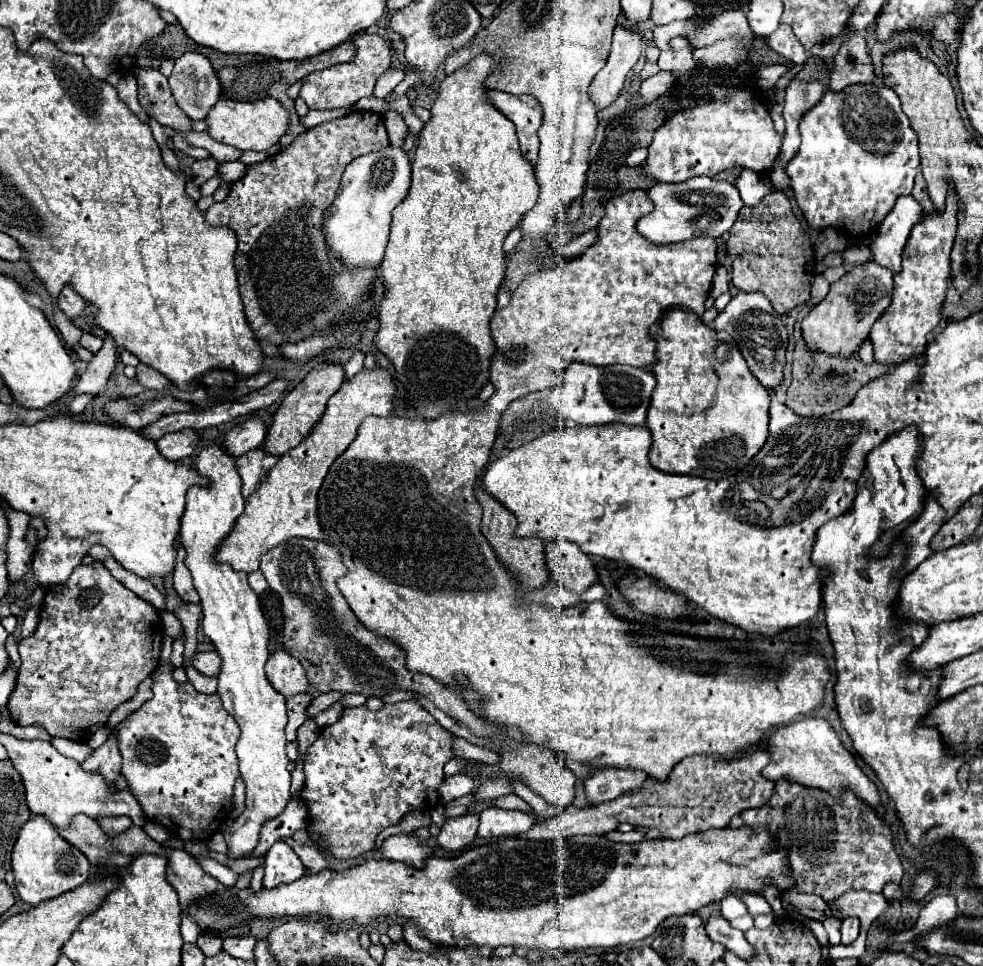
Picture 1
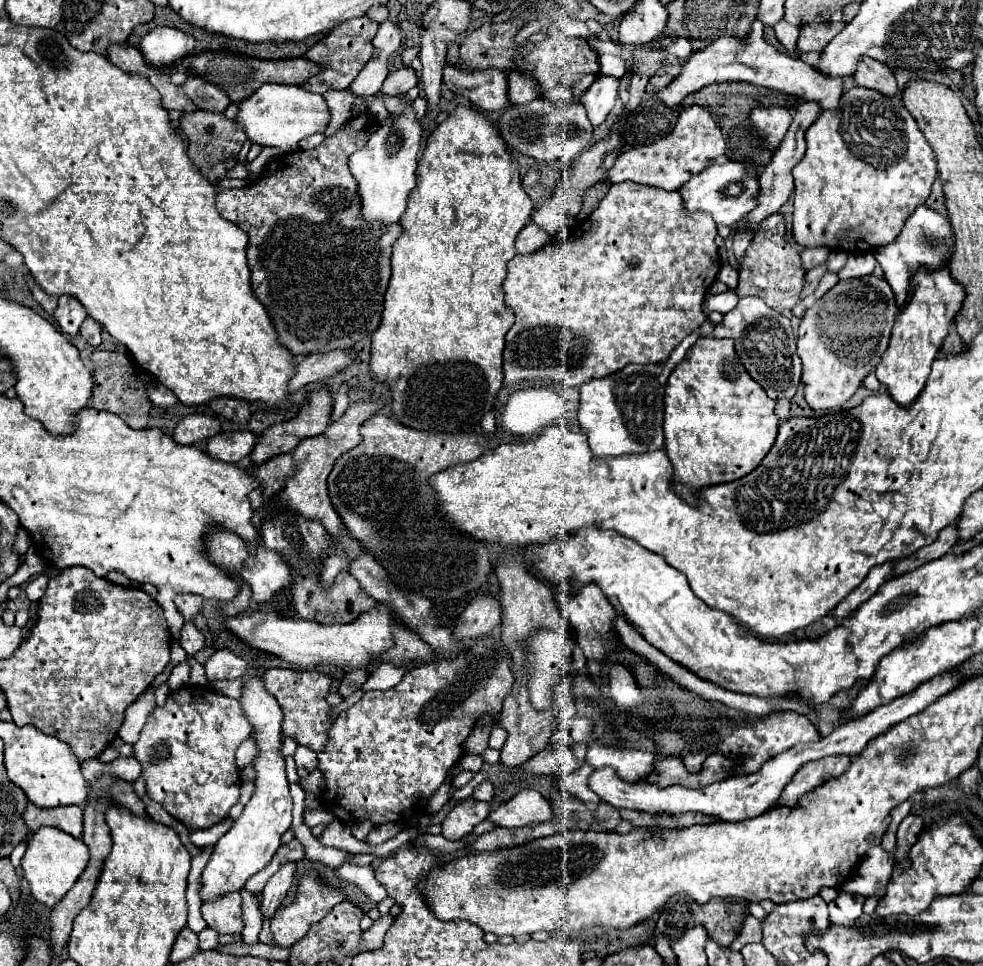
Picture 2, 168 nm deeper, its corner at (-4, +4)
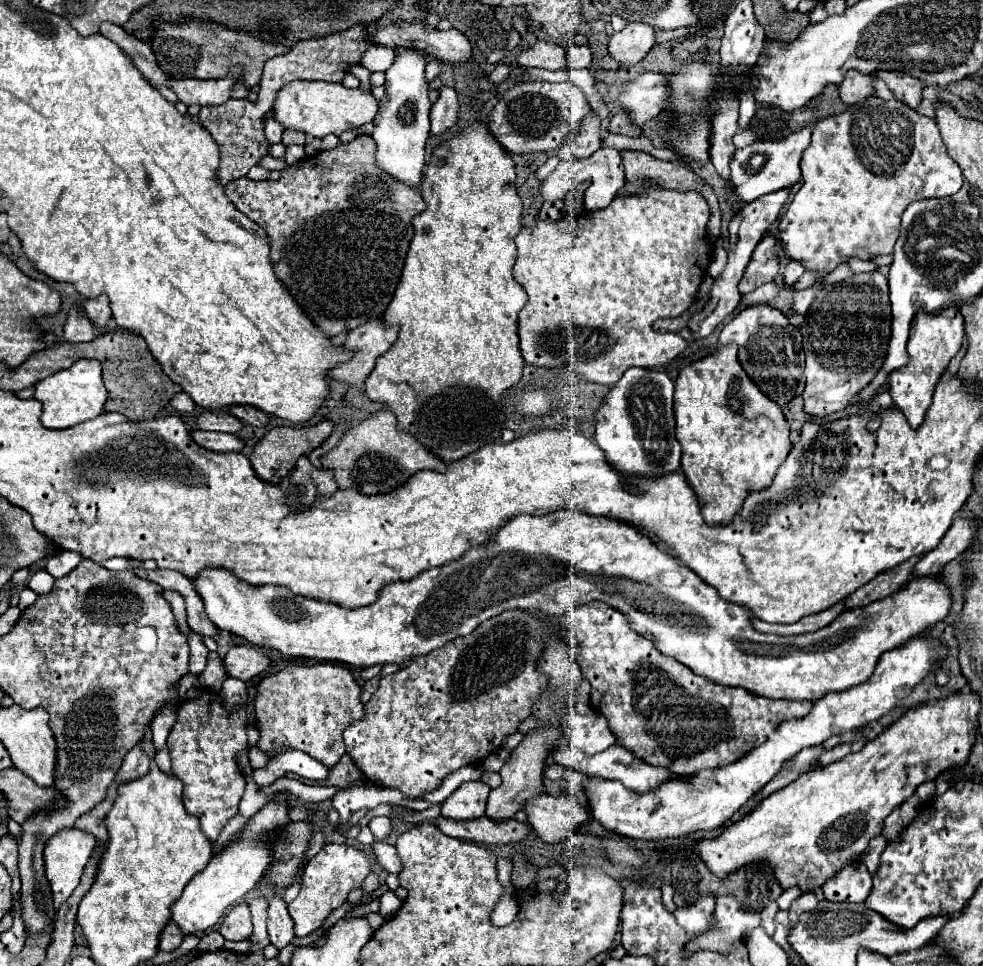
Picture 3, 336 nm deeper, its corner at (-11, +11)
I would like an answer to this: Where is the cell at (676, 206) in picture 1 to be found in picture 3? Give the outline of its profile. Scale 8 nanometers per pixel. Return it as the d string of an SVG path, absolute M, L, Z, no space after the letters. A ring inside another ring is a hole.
M816 122L792 132L786 138L770 140L770 142L756 142L756 144L750 144L746 148L736 150L736 156L730 166L730 182L734 184L734 190L740 194L740 198L744 202L754 202L756 198L760 198L764 194L770 194L770 192L776 192L782 188L790 188L800 182L800 178L802 178L800 156L806 150L806 146L810 144L810 136L812 136L814 126L816 126ZM754 156L762 156L760 166L752 166Z

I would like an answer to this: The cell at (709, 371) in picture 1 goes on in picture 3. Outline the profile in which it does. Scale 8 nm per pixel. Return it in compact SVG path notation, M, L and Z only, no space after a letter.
M722 346L712 356L684 366L676 378L674 390L676 438L682 444L682 472L700 500L708 524L730 524L750 492L766 490L772 484L792 448L788 438L790 428L782 410L752 386L752 380L744 374L736 354L736 346Z

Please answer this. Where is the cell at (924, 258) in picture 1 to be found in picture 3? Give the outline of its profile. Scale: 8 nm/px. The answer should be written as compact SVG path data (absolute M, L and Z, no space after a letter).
M944 310L944 314L918 314L912 324L912 338L908 340L908 354L912 354L912 362L904 366L904 370L896 370L890 382L890 396L896 408L908 418L910 426L916 430L924 422L924 414L932 404L934 388L948 368L948 362L958 354L964 340L964 320L960 318L960 310Z

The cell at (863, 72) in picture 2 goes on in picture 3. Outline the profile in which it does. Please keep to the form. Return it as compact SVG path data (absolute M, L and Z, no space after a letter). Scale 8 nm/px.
M878 72L878 74L890 86L890 90L894 92L894 96L898 100L902 100L904 104L908 104L914 110L920 106L924 84L918 78L912 78L908 74L900 74L900 72Z

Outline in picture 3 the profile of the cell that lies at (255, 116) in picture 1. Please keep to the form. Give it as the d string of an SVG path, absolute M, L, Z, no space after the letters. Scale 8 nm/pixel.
M290 82L284 86L274 104L274 118L284 124L284 128L302 130L314 138L324 138L326 134L340 136L344 130L360 128L366 122L372 122L376 116L376 98L370 90L346 88L342 84L326 82Z

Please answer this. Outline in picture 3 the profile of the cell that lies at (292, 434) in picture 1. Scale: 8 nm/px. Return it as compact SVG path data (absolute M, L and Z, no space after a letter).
M322 420L322 422L318 422L314 426L306 426L306 428L288 428L288 426L282 426L282 428L270 430L254 446L254 452L250 454L250 464L256 470L256 476L260 480L268 482L268 484L278 484L280 478L288 476L296 468L296 460L300 456L310 454L314 448L318 448L322 442L326 442L328 436L332 434L332 430L334 430L334 424L328 422L328 420Z

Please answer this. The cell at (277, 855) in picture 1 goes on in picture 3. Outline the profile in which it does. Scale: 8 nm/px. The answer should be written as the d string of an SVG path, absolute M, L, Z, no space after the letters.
M270 898L268 902L268 934L270 944L282 950L294 938L294 922L286 910L286 902L282 898Z

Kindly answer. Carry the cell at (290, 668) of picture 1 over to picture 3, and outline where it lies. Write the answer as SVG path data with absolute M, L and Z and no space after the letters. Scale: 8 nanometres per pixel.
M336 664L288 666L278 674L266 676L256 690L254 700L258 720L258 748L272 754L282 748L306 752L314 760L332 768L344 756L342 732L356 720L364 718L360 686L352 674Z

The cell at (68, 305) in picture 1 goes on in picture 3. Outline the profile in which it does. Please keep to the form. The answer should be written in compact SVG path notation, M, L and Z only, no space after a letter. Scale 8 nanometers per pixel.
M72 310L68 314L66 326L64 326L64 338L70 344L78 344L78 342L92 342L96 338L96 328L92 326L92 322L86 318L84 312L80 310Z

